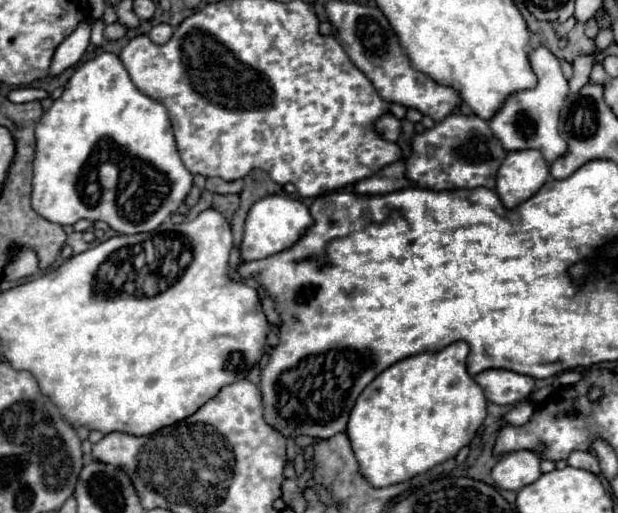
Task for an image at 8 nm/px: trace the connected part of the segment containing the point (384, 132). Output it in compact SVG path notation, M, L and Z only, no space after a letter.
M383 114L381 118L375 120L375 132L383 138L383 140L389 140L389 142L395 142L399 138L399 132L401 132L401 122L391 116L391 114Z

